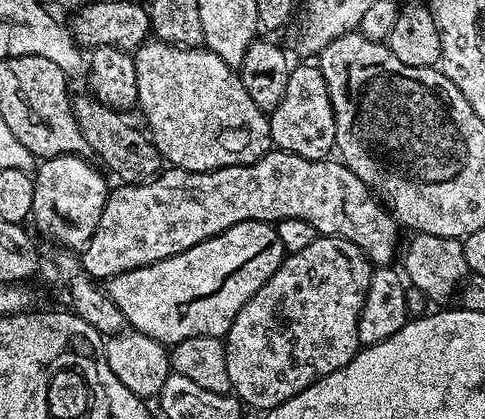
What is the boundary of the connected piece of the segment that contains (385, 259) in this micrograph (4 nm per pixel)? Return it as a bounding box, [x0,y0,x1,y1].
[82,149,398,277]

